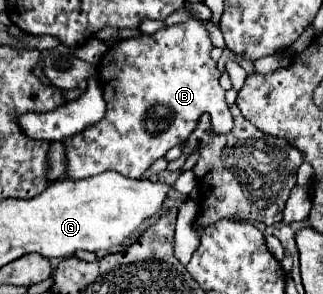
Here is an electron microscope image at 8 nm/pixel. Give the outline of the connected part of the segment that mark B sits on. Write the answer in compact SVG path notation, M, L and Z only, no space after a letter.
M189 19L185 23L163 27L153 35L137 35L117 41L97 63L107 113L97 125L89 125L89 129L83 129L65 141L67 177L83 179L103 171L117 171L125 177L139 179L159 157L163 157L171 147L181 145L193 133L203 113L211 115L215 135L229 133L233 129L233 117L225 103L225 91L219 85L221 69L211 59L211 49L211 37L201 19Z

